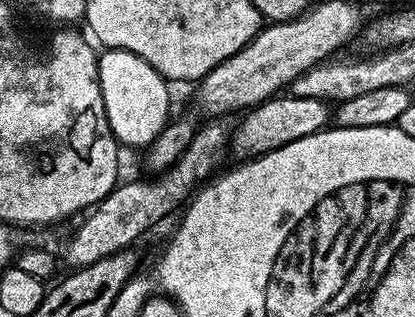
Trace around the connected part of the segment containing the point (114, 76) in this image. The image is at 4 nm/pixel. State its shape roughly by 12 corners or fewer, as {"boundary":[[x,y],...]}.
{"boundary":[[104,49],[102,103],[121,146],[151,146],[170,120],[169,82]]}

